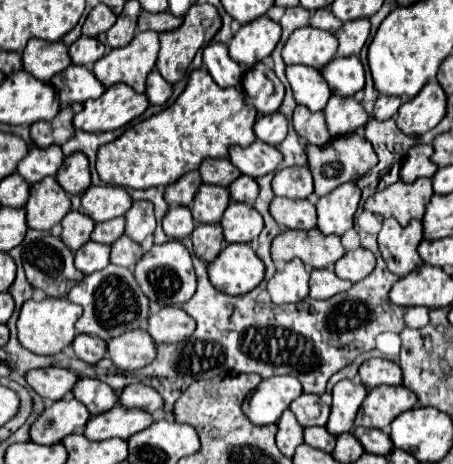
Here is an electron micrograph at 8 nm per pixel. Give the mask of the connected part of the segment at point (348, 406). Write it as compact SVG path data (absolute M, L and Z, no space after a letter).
M340 380L334 390L332 390L332 412L328 418L328 432L334 436L340 436L344 432L350 432L350 428L354 426L354 418L356 412L362 404L362 400L366 398L368 390L364 388L364 384L356 384L352 380Z

